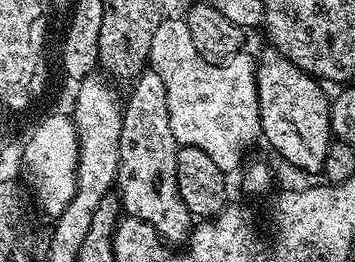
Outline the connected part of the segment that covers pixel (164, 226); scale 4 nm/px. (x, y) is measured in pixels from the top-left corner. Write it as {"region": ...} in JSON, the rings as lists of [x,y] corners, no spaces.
{"region":[[[147,68],[132,83],[129,102],[124,103],[119,136],[121,163],[117,169],[116,189],[121,189],[119,201],[124,213],[138,218],[157,229],[168,243],[184,243],[191,233],[191,218],[179,196],[177,179],[177,151],[171,120],[167,112],[167,88],[157,71]]]}

